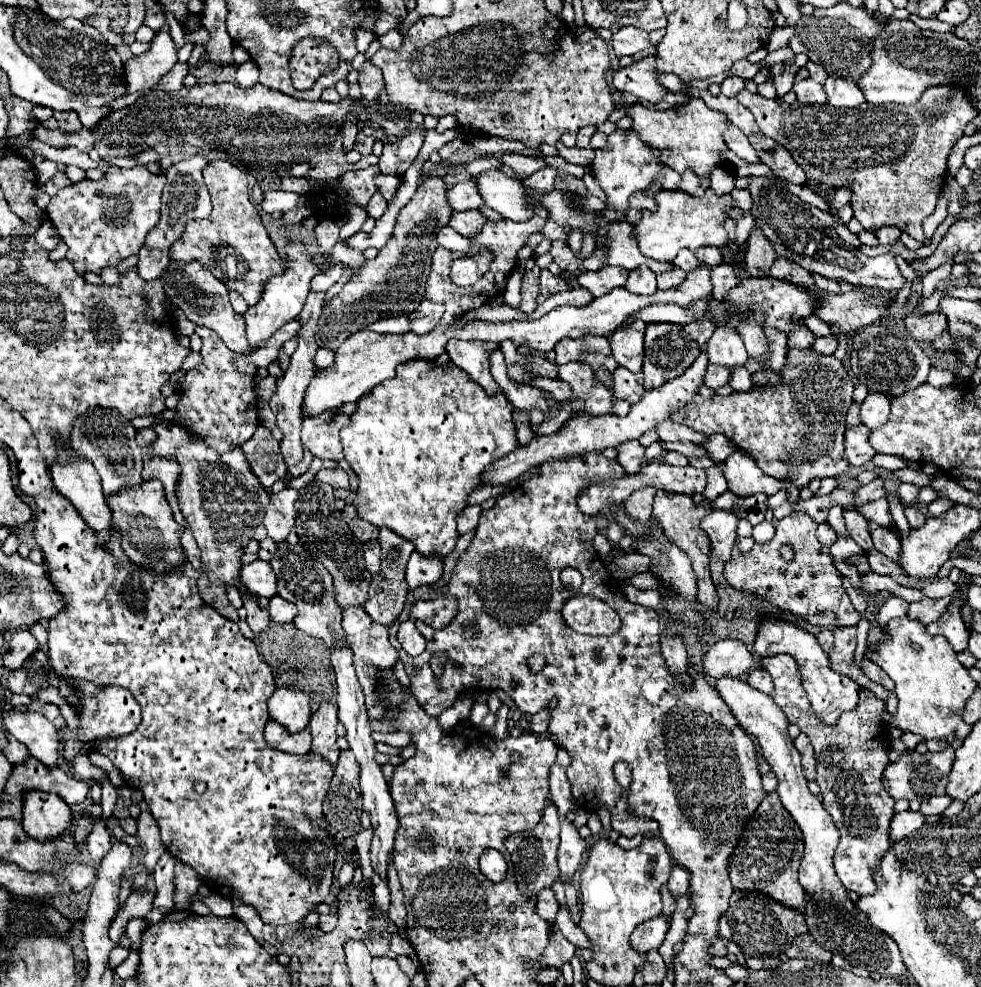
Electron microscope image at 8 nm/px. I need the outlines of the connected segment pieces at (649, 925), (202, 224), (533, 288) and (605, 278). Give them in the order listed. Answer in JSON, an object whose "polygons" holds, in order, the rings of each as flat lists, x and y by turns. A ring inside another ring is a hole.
{"polygons":[[[658,913,656,917,640,923,630,937,632,947,640,953,648,953,650,949,658,949,670,929,670,923,672,923,672,917,666,913]],[[212,161,203,177,214,209,210,217,188,223,184,235,172,243,170,257,176,261,198,259,208,265,208,269,228,285,228,289,236,289,248,307,254,307,264,293,264,283,274,275,282,275,286,263,268,237,260,213,250,199,246,171,230,161]],[[532,267,522,277,522,301,518,309,526,315,532,315,536,309,538,295,540,295,540,267]],[[604,265,598,271,584,271,578,277,578,283,588,289,594,297,602,297,604,293,610,293,614,287,622,287,628,277,626,269]]]}

